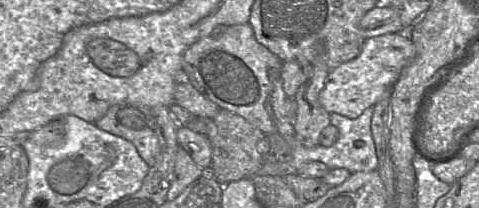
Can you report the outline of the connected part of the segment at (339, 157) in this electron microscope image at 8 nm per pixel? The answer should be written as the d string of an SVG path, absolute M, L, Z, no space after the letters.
M374 106L365 109L362 114L355 118L349 119L337 113L330 114L330 124L337 127L339 131L336 142L330 147L324 147L320 144L313 148L304 147L295 137L295 142L290 147L290 155L283 157L283 161L267 162L264 160L263 165L257 171L255 176L285 176L295 174L297 169L304 163L311 161L320 161L330 170L337 168L347 169L351 173L370 172L378 169L378 157L376 154L375 143L371 133L371 118L374 112Z

